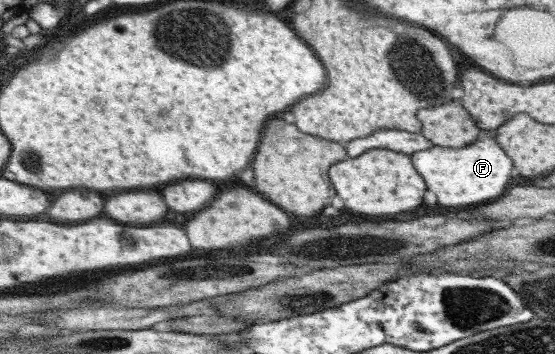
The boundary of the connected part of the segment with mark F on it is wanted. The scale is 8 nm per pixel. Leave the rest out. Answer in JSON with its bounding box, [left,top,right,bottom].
[409,139,512,210]

